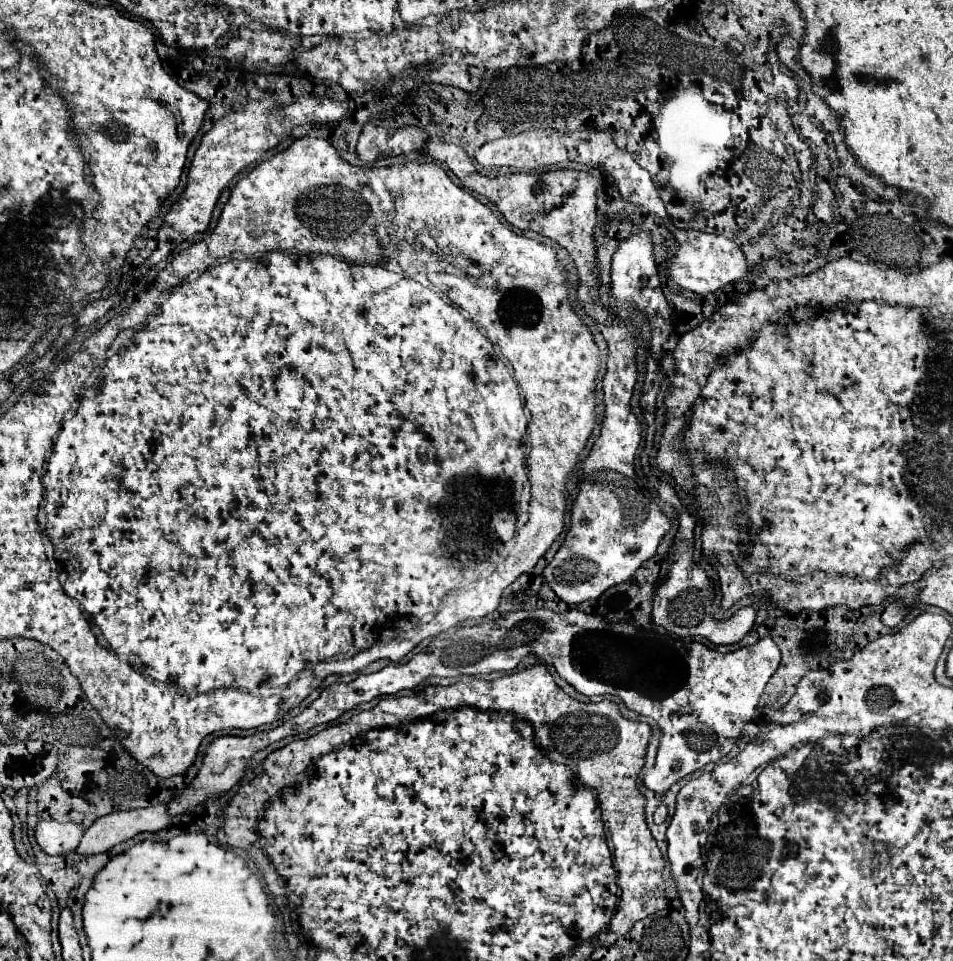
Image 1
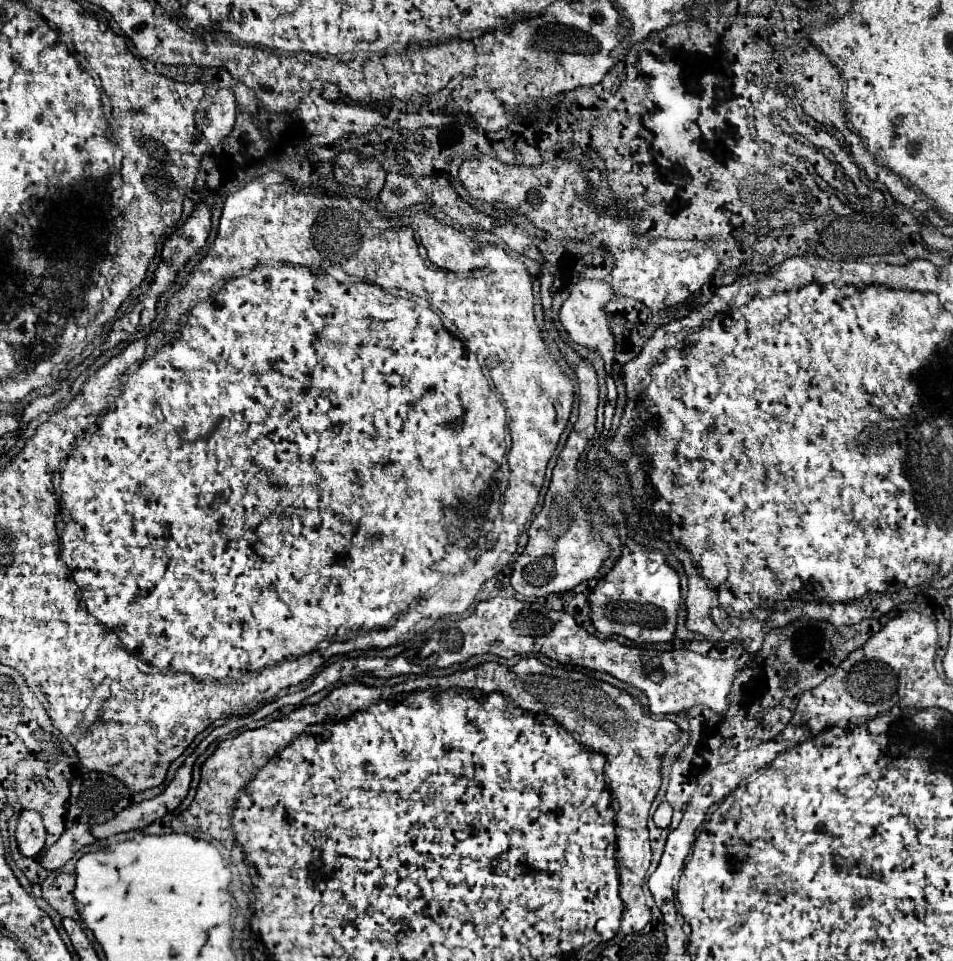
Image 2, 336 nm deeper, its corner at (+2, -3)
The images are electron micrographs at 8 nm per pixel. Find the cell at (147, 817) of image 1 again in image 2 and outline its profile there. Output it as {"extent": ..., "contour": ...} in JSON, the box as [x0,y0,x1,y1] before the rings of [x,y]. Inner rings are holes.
{"extent":[42,824,96,870],"contour":[[[78,824],[68,828],[60,840],[48,848],[48,852],[42,856],[42,866],[46,870],[58,870],[64,866],[78,850],[82,850],[88,844],[94,844],[96,838],[90,834],[90,824]]]}

